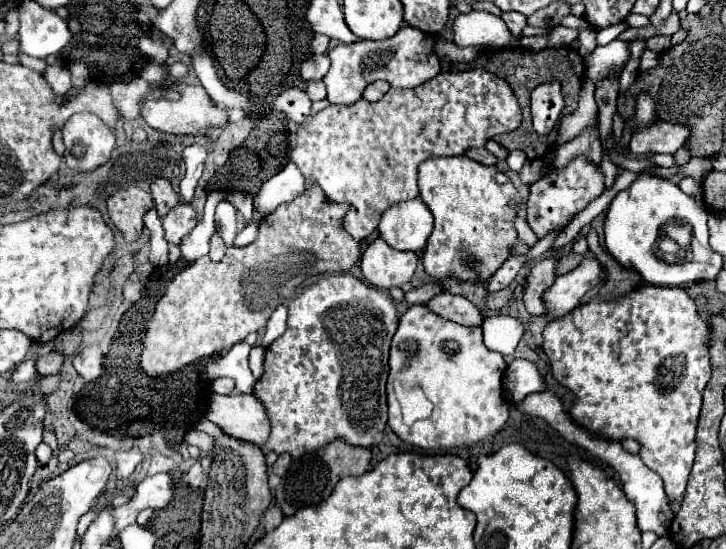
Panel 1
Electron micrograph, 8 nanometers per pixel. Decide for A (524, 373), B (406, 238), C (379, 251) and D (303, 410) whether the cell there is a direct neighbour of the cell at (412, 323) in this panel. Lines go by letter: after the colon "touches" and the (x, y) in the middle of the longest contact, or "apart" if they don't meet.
A: touches (503, 386)
B: apart
C: apart
D: touches (389, 369)

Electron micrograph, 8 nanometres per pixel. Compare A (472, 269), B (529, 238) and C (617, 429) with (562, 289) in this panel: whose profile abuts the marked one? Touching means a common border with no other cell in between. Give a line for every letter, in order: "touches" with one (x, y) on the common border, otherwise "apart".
A: apart
B: apart
C: touches (564, 315)

